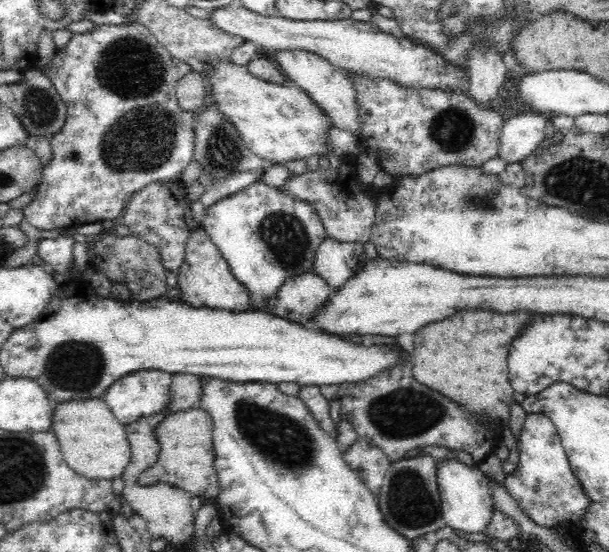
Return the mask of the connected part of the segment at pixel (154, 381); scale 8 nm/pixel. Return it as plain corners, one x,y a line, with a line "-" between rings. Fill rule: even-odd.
138,370
115,381
102,399
112,410
118,423
134,423
142,418
159,414
170,403
173,374
160,370

